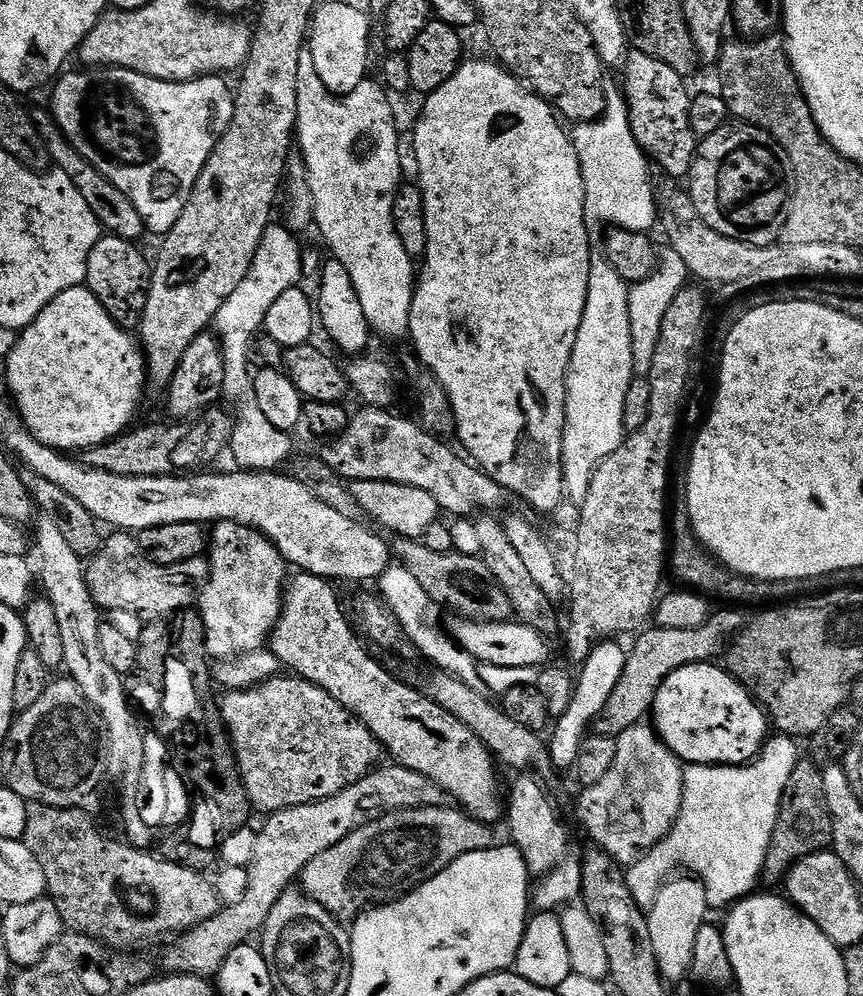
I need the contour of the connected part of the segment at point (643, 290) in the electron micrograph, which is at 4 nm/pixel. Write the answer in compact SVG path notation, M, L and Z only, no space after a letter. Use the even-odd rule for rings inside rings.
M671 246L659 249L656 273L642 282L631 285L630 298L630 338L632 339L632 370L637 377L647 377L654 362L654 350L658 350L658 338L662 334L662 318L670 310L670 302L689 283L688 267L682 257Z

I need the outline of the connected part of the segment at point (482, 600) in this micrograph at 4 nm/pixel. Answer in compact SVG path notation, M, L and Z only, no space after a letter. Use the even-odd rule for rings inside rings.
M403 538L393 539L390 547L398 560L404 563L405 570L413 576L409 577L416 587L426 590L428 599L433 605L441 604L442 607L456 612L452 614L474 620L502 622L513 619L512 603L506 590L502 590L498 578L490 574L490 570L479 555L467 556L464 552L455 550L438 553L428 549L420 540Z

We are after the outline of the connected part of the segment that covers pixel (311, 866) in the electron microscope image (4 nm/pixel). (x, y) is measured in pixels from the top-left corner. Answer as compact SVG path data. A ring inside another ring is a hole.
M441 806L439 808L400 808L397 812L386 814L342 838L330 850L322 850L314 862L310 862L304 867L302 873L302 888L313 900L316 900L334 914L341 922L355 921L361 912L368 911L369 908L377 904L391 904L394 900L399 900L402 896L407 896L413 892L418 885L424 881L434 878L450 862L462 858L462 854L470 854L478 850L495 848L498 839L492 831L493 825L483 824L480 820L475 820L467 812L459 807Z

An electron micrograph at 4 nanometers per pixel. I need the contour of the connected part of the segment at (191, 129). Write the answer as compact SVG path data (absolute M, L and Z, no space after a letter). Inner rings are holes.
M96 66L80 71L84 72L65 71L51 89L50 112L56 118L56 125L63 130L78 154L85 156L106 179L122 190L122 194L126 194L126 198L134 202L149 233L167 234L178 222L194 190L194 182L198 182L198 174L202 174L220 135L234 118L233 89L230 84L228 88L224 81L227 79L219 75L199 76L197 80L175 84L125 68Z

